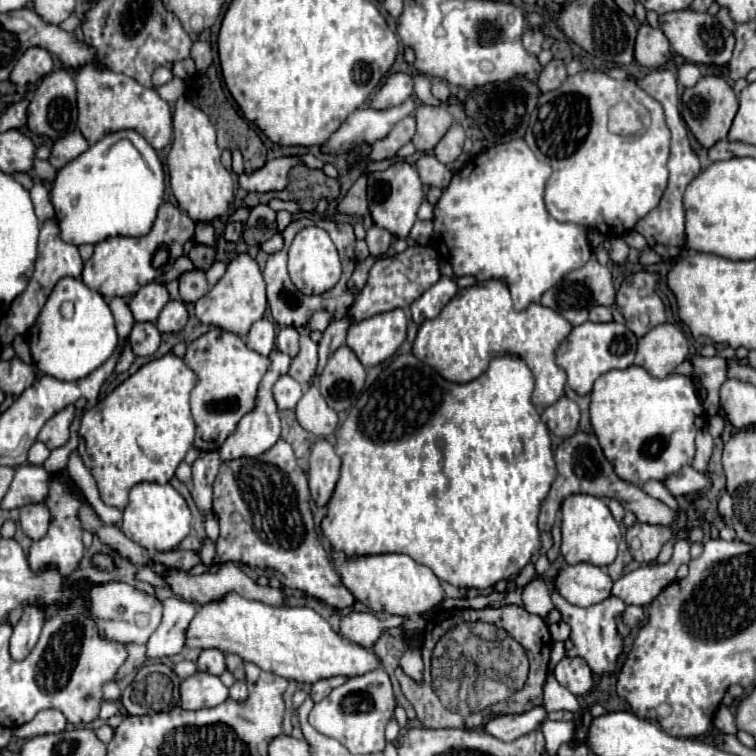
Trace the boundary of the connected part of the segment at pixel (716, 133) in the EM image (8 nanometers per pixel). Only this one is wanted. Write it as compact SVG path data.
M714 74L704 76L698 80L696 86L686 88L682 94L682 118L688 124L694 138L704 148L712 148L716 142L728 136L736 112L738 112L738 98L734 90L726 84L726 80L722 80L722 76L714 76Z

